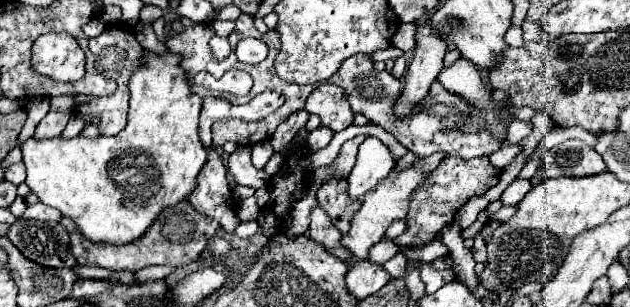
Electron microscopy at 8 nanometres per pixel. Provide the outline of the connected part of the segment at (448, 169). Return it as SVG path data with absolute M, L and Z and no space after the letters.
M479 156L473 160L463 158L445 158L435 170L429 175L425 188L419 190L411 198L407 214L407 228L401 236L397 236L393 242L397 246L423 246L437 238L443 226L451 224L455 220L457 210L463 206L471 196L487 192L491 186L499 182L501 172L491 166L487 156Z

